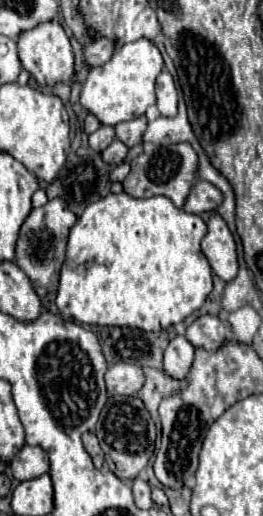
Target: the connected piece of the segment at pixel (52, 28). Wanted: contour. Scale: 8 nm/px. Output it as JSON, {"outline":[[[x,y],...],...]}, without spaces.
{"outline":[[[48,21],[46,25],[38,25],[30,33],[22,33],[18,39],[18,55],[22,67],[38,81],[38,85],[52,87],[56,83],[70,83],[74,77],[74,53],[70,47],[70,39],[60,27],[58,21]]]}

